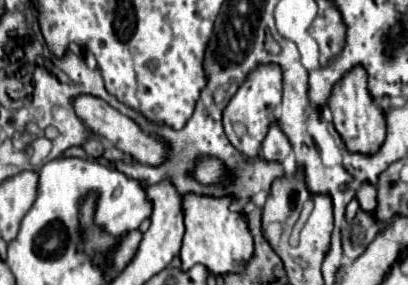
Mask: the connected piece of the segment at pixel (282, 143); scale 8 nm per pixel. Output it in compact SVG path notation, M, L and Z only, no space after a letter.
M272 124L272 128L268 130L266 138L264 138L264 144L262 144L262 152L260 156L266 160L266 162L282 162L288 154L290 154L290 144L288 144L288 138L280 132L280 126L278 124Z

